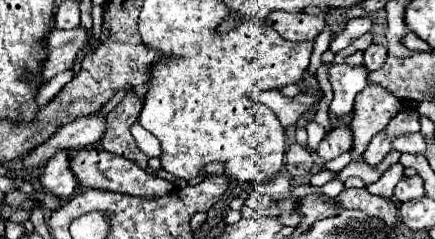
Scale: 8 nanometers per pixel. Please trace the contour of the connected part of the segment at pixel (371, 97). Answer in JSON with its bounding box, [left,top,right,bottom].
[350,82,404,158]

